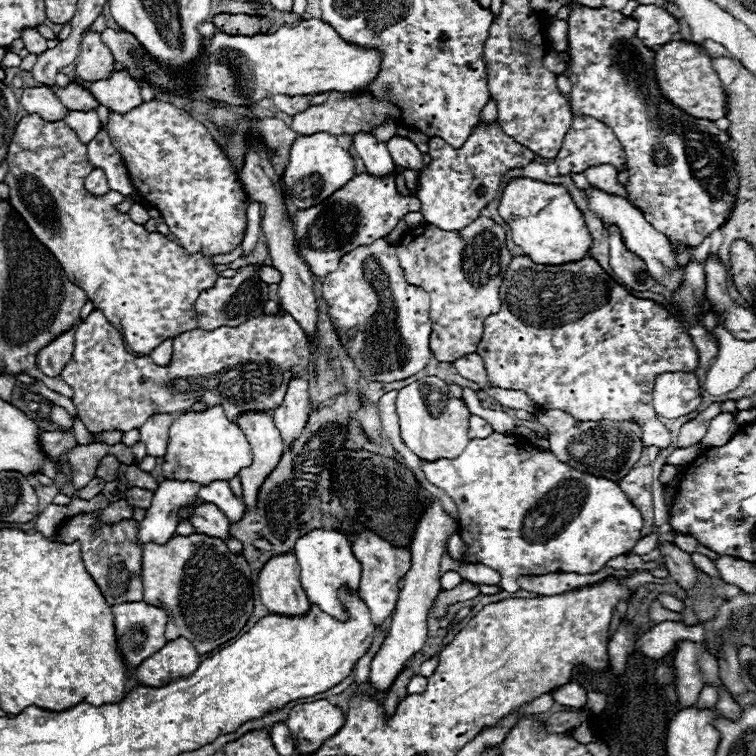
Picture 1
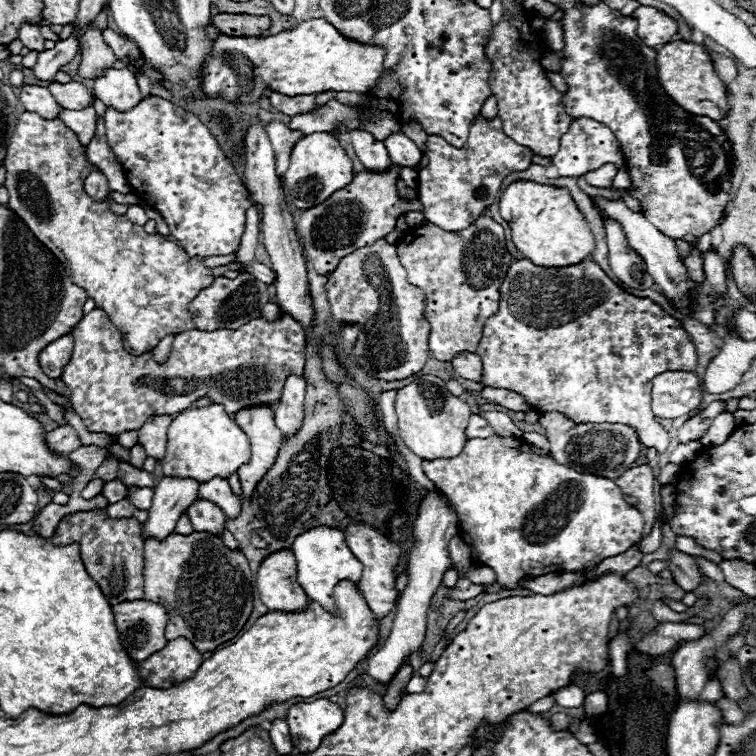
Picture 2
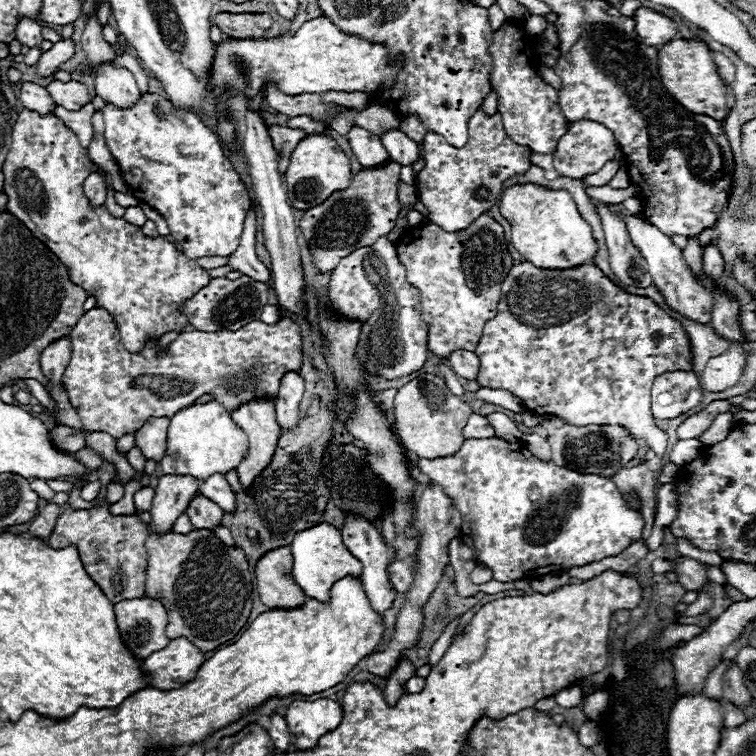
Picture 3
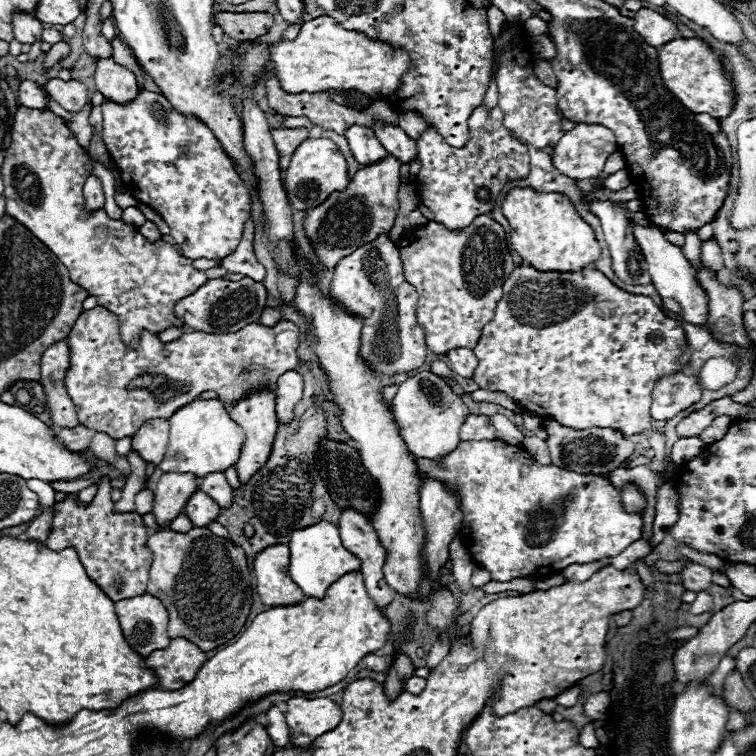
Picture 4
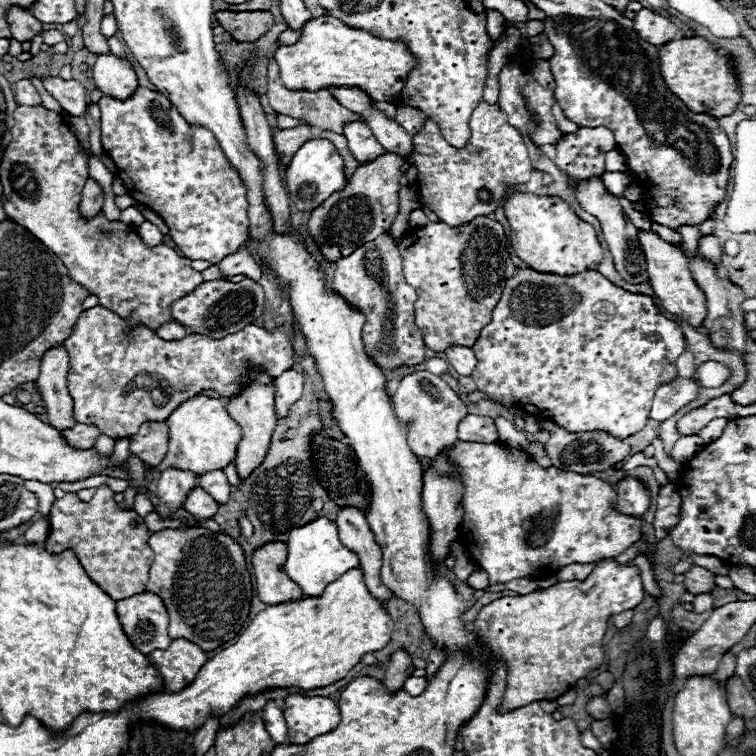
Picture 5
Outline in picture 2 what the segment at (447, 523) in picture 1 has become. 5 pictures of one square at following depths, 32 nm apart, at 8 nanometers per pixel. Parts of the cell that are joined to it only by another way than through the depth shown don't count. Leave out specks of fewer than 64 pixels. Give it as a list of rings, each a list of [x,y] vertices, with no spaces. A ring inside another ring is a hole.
[[[428,492],[420,506],[418,506],[418,514],[414,520],[414,550],[410,556],[410,582],[406,586],[406,590],[402,592],[402,600],[392,624],[392,632],[388,636],[388,640],[384,642],[384,646],[372,654],[366,662],[366,670],[368,674],[382,682],[388,684],[390,678],[396,674],[396,670],[400,668],[402,662],[406,662],[408,654],[412,650],[418,650],[422,640],[424,640],[424,632],[426,632],[426,610],[428,604],[436,592],[436,588],[442,582],[444,572],[452,566],[452,560],[448,558],[448,540],[452,536],[456,536],[460,532],[460,518],[456,510],[450,510],[444,496],[440,492]],[[474,566],[468,570],[468,578],[474,584],[492,584],[496,582],[496,574],[492,568],[486,568],[486,566]]]

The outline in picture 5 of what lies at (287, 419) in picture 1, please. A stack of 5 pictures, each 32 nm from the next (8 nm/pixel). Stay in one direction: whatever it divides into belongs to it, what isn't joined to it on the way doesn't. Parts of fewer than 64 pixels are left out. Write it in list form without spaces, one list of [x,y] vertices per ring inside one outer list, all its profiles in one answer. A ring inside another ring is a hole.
[[[290,368],[284,374],[280,374],[274,380],[274,388],[276,388],[276,396],[274,396],[274,408],[278,416],[286,416],[290,406],[300,400],[302,396],[302,384],[304,384],[304,374]]]

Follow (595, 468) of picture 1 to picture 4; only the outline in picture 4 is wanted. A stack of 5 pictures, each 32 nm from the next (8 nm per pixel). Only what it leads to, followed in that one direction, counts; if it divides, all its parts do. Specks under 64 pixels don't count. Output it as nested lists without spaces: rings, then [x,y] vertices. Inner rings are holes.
[[[550,420],[546,426],[548,430],[548,450],[552,464],[558,468],[566,468],[578,474],[604,474],[612,472],[626,464],[626,460],[634,454],[634,444],[626,442],[622,434],[608,430],[608,428],[588,428],[588,430],[572,430],[556,420]]]

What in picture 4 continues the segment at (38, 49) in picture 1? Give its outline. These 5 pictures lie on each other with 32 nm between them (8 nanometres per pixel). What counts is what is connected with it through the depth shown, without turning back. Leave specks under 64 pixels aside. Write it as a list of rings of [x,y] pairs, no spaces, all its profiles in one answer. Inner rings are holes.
[[[24,12],[12,14],[12,26],[14,26],[12,28],[14,38],[22,44],[32,44],[36,38],[40,38],[42,32],[42,22]]]

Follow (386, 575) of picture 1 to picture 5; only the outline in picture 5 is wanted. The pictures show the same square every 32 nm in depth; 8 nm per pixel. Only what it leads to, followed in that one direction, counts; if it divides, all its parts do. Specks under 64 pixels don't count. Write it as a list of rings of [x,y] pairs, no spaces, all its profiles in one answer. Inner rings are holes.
[[[344,506],[338,512],[336,518],[338,536],[346,548],[358,554],[360,568],[364,570],[364,580],[372,596],[376,596],[380,602],[386,602],[392,594],[382,584],[380,568],[382,568],[382,550],[374,542],[374,534],[370,532],[370,526],[366,524],[364,514],[354,506]]]

